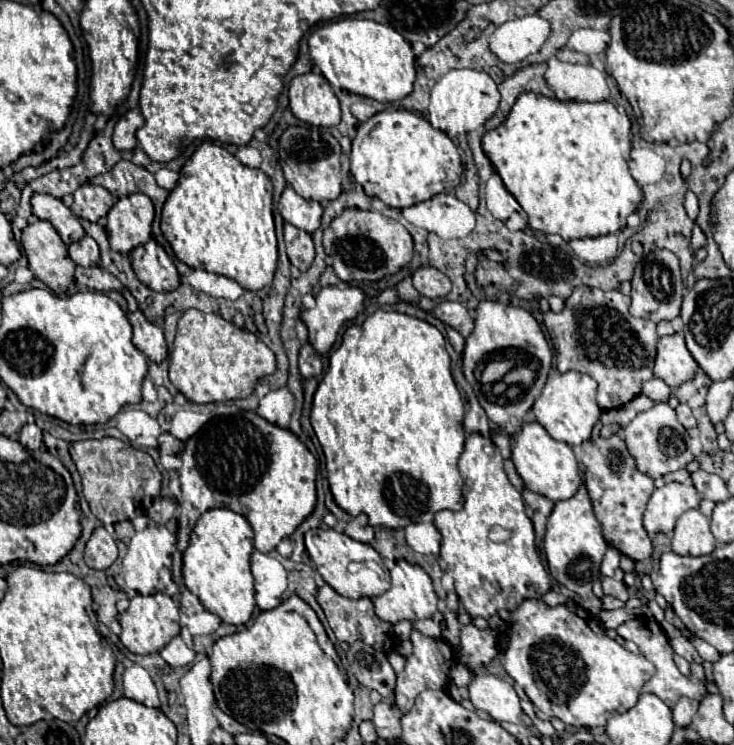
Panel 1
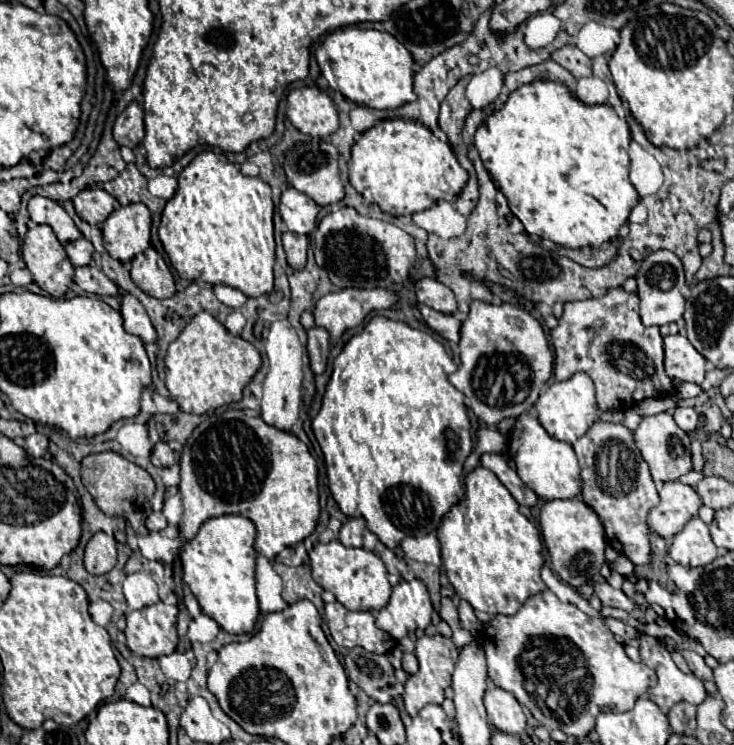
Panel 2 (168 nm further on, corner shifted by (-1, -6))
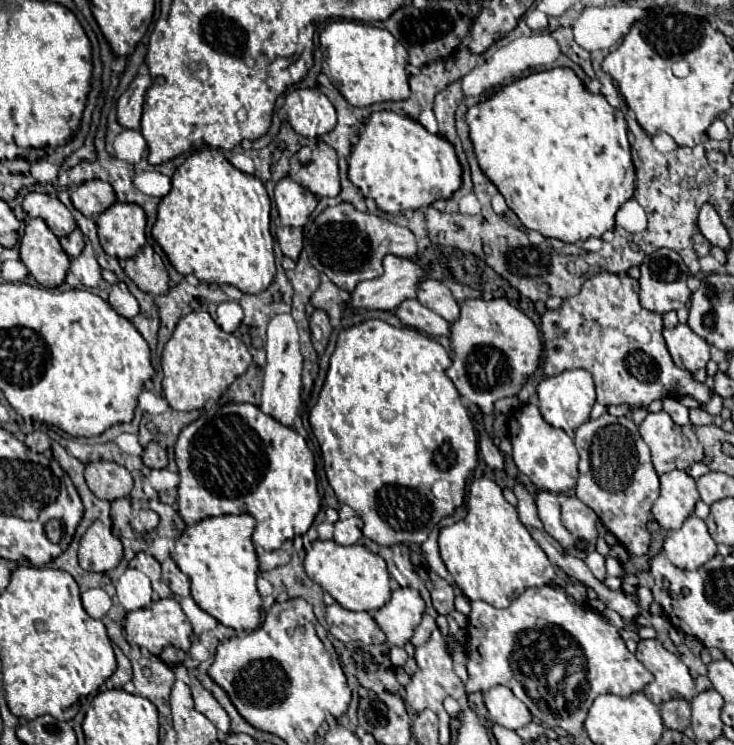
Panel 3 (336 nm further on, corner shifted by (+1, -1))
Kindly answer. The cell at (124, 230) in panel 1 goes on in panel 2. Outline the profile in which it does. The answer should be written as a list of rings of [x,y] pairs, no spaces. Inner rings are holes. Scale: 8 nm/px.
[[[141,202],[115,210],[103,224],[105,250],[123,264],[149,248],[151,212]]]

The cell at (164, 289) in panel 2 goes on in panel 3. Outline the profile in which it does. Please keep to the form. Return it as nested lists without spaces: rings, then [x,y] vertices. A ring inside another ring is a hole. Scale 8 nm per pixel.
[[[145,245],[137,257],[127,259],[125,275],[145,293],[165,295],[169,291],[167,269],[151,245]]]

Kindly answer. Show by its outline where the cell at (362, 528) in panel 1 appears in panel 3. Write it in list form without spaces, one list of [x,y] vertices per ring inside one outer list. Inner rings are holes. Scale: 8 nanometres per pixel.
[[[353,515],[353,517],[345,519],[345,521],[339,519],[339,521],[335,523],[333,541],[339,543],[339,545],[355,545],[355,543],[359,543],[359,539],[363,537],[361,525],[363,525],[363,521],[361,521],[357,515]]]

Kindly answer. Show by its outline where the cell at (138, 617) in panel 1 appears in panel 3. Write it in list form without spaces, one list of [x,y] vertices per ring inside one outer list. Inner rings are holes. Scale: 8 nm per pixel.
[[[173,597],[153,601],[153,605],[151,605],[149,609],[137,609],[137,611],[127,613],[125,633],[127,633],[127,641],[129,641],[131,645],[145,647],[145,649],[149,649],[149,653],[153,653],[153,655],[159,655],[159,653],[161,653],[165,647],[169,647],[169,645],[173,645],[173,647],[177,647],[177,649],[183,649],[183,651],[189,651],[191,641],[193,641],[191,623],[189,623],[189,619],[185,617],[185,613],[181,611],[179,601],[175,601]]]

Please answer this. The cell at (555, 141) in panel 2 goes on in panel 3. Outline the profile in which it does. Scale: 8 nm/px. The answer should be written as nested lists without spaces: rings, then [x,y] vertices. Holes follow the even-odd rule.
[[[555,67],[503,85],[497,93],[467,111],[467,123],[481,171],[499,189],[509,209],[527,229],[561,239],[563,243],[601,237],[615,227],[613,217],[617,209],[633,197],[635,167],[625,117],[603,95],[589,93],[573,69]]]

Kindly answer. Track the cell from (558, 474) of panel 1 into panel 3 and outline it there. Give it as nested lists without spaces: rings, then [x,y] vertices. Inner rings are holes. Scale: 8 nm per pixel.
[[[527,403],[509,419],[509,439],[513,445],[513,461],[521,473],[525,473],[535,487],[553,493],[563,493],[573,489],[577,483],[577,463],[579,453],[573,439],[563,431],[551,427],[537,405]]]

